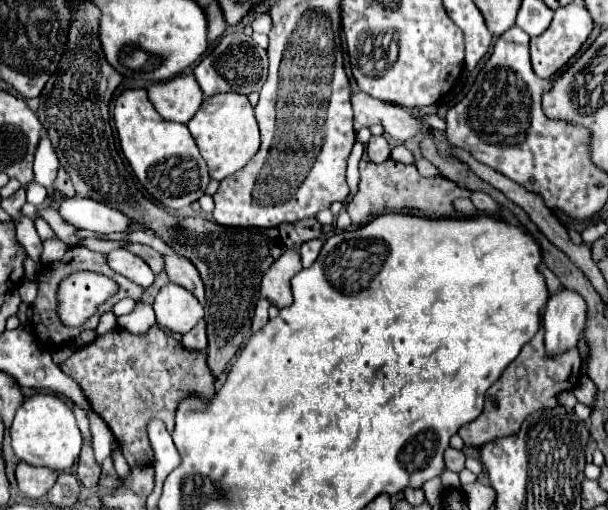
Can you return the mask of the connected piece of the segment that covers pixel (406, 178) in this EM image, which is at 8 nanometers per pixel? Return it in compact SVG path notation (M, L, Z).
M391 157L383 163L361 161L359 163L359 191L347 203L347 213L355 225L365 225L371 217L387 211L419 211L429 217L451 217L453 215L453 199L469 197L467 189L457 187L453 181L445 177L427 179L421 177L415 165L403 165L393 161Z

